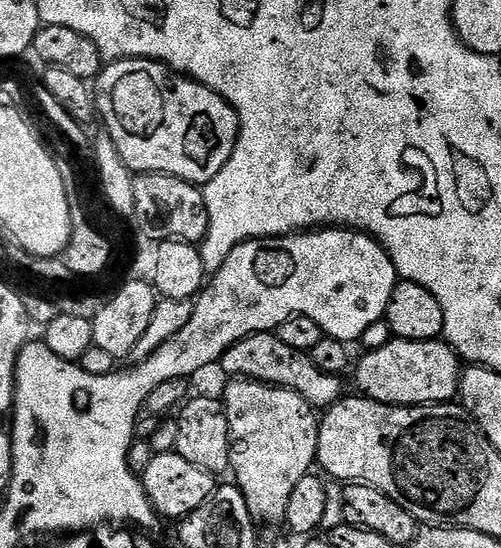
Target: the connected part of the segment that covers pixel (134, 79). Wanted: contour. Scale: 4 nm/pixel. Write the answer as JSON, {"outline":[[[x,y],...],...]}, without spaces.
{"outline":[[[129,57],[126,61],[105,64],[94,82],[94,96],[99,120],[104,120],[108,128],[105,129],[107,136],[111,137],[114,147],[118,147],[118,155],[122,155],[126,167],[136,175],[164,173],[167,177],[177,177],[203,187],[226,167],[226,159],[230,159],[240,134],[238,115],[222,95],[189,77],[180,76],[159,61]]]}

